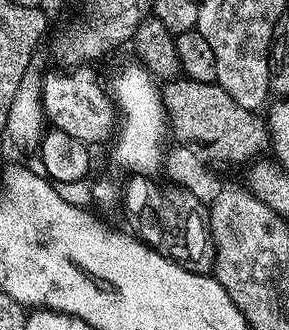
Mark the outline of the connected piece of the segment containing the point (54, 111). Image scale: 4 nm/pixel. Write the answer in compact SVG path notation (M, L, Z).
M79 66L69 70L69 73L48 71L44 78L43 110L51 128L65 130L65 134L70 134L83 144L96 146L102 140L109 139L114 128L116 131L117 108L112 97L111 100L107 97L98 74L91 68L94 67Z

